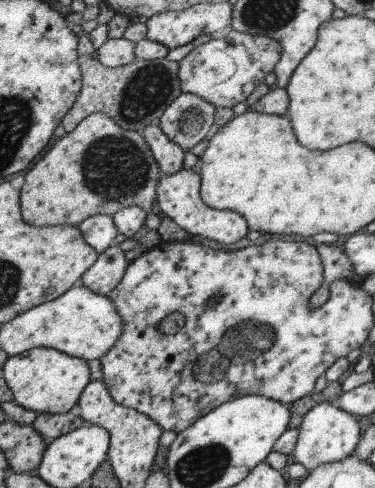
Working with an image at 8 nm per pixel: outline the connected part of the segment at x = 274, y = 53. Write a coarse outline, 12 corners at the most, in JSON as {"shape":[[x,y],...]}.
{"shape":[[231,29],[178,62],[180,91],[217,108],[274,70],[275,39]]}

